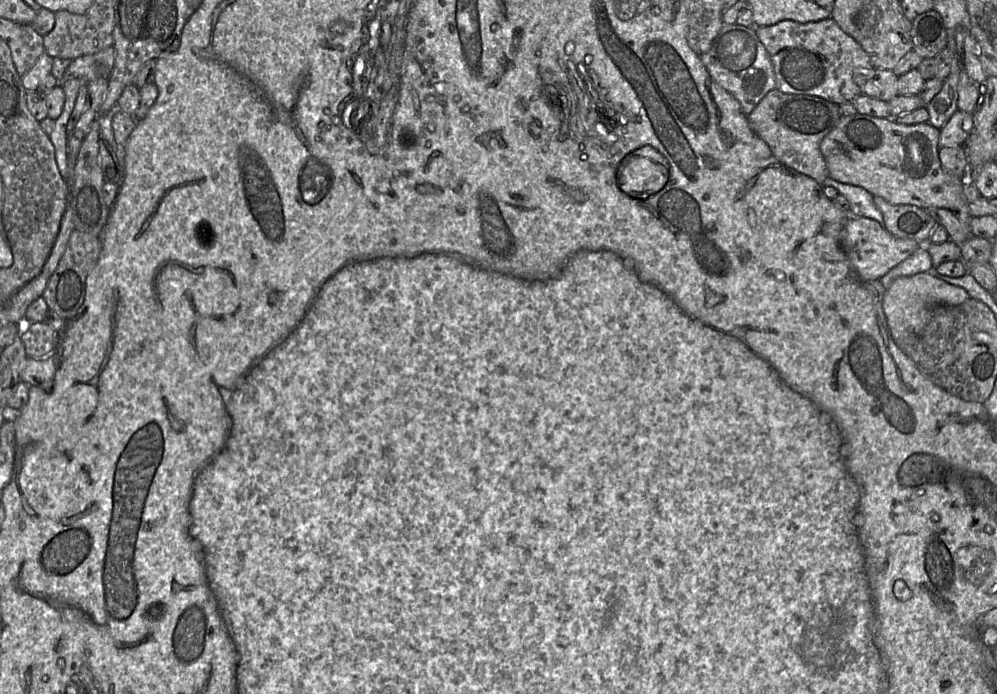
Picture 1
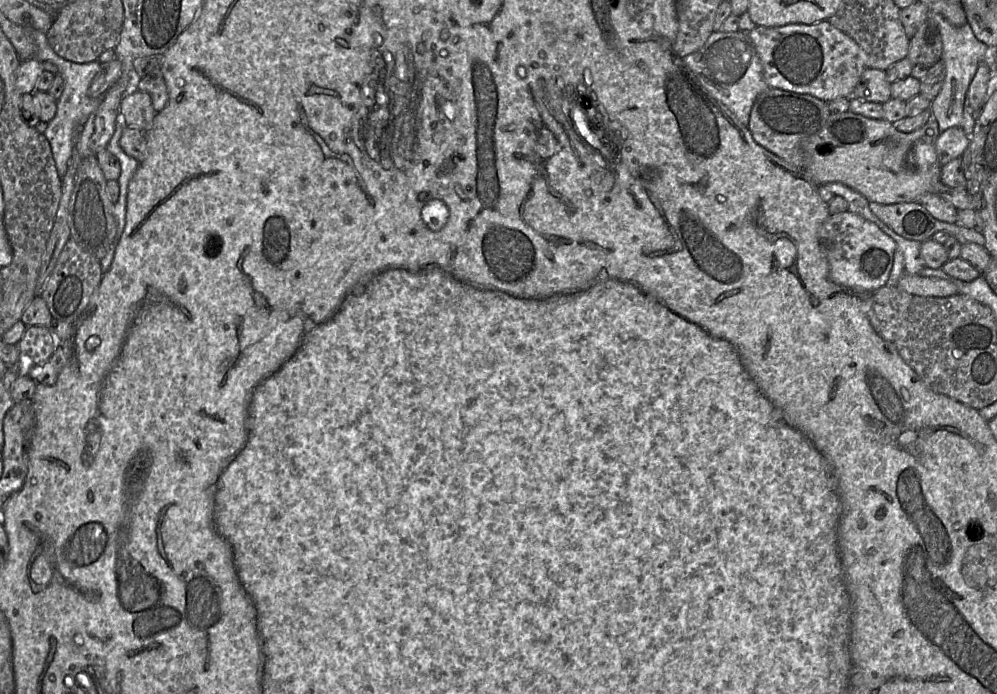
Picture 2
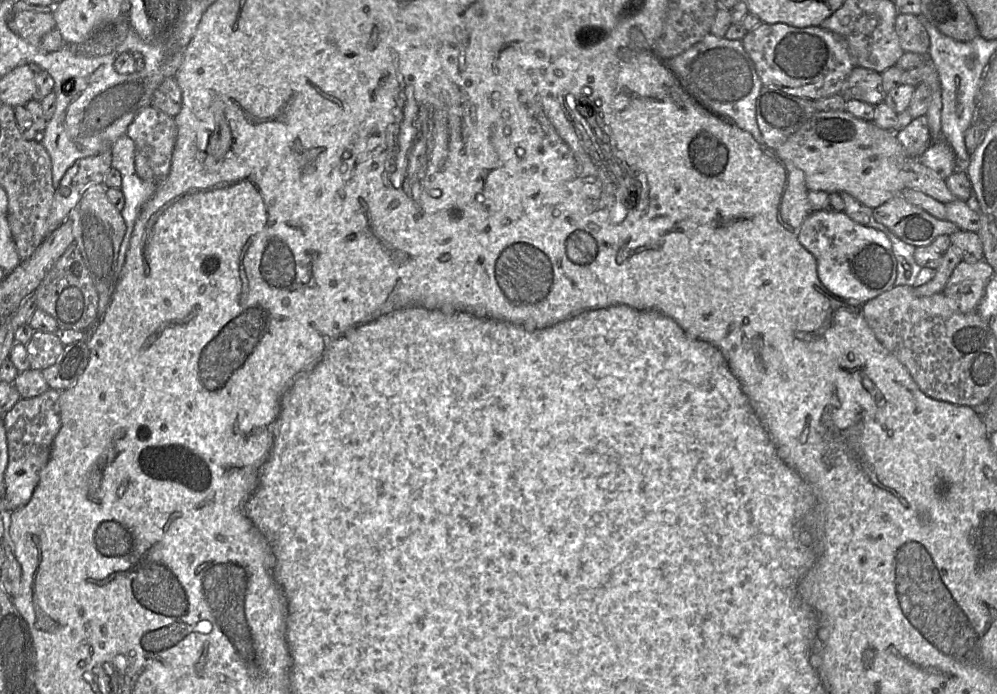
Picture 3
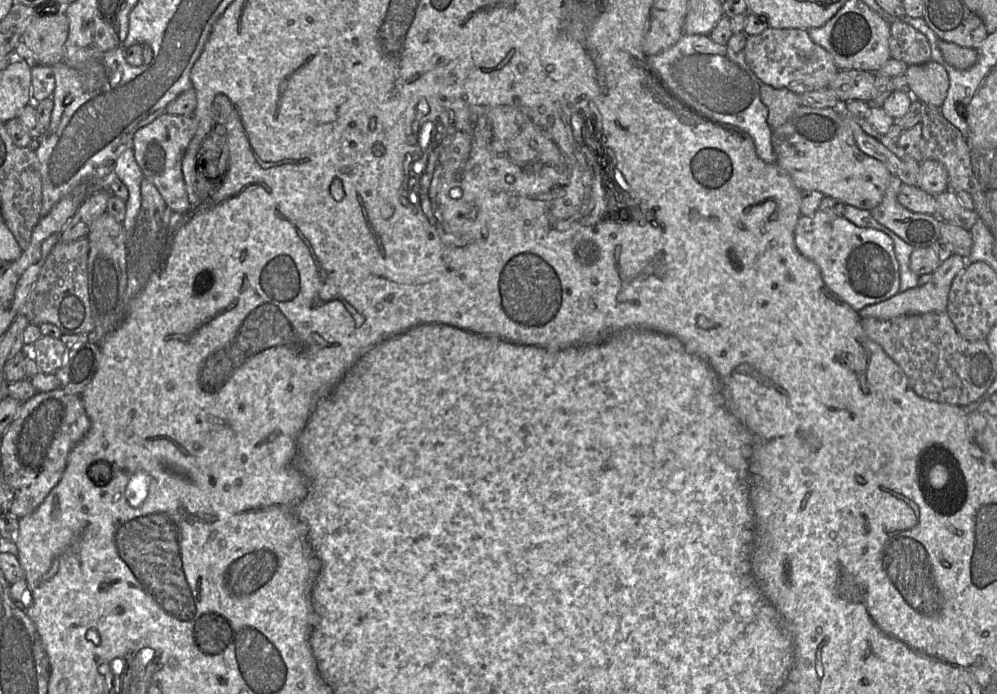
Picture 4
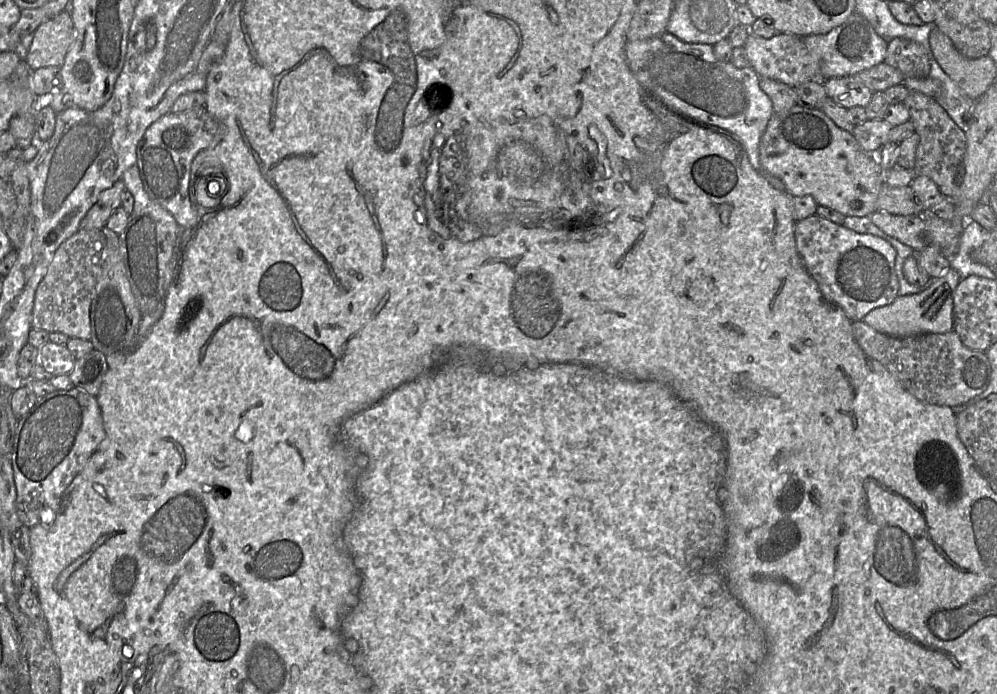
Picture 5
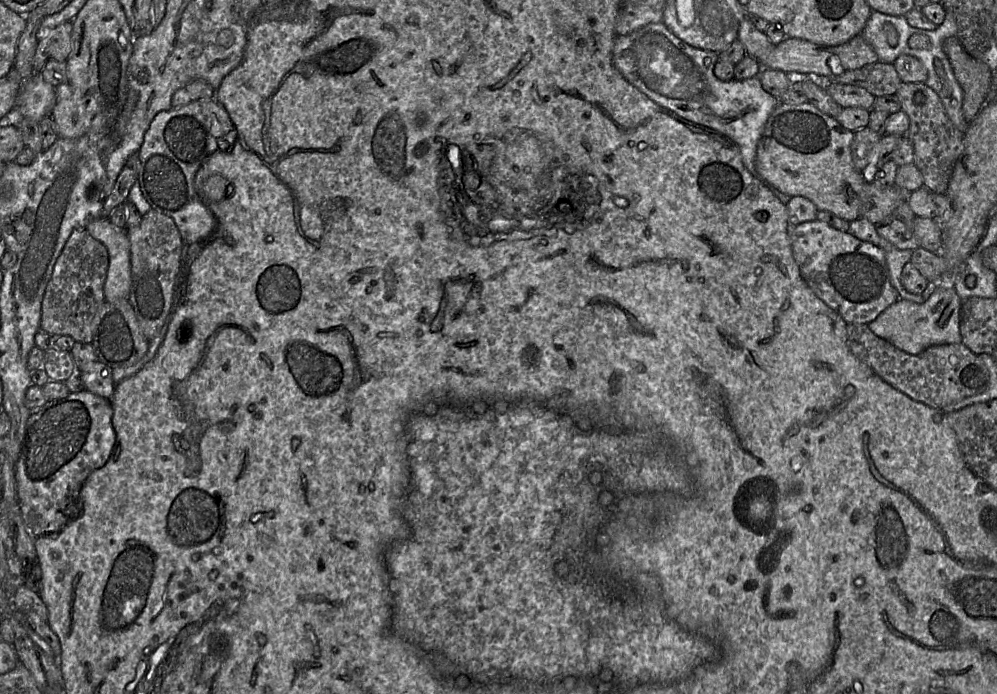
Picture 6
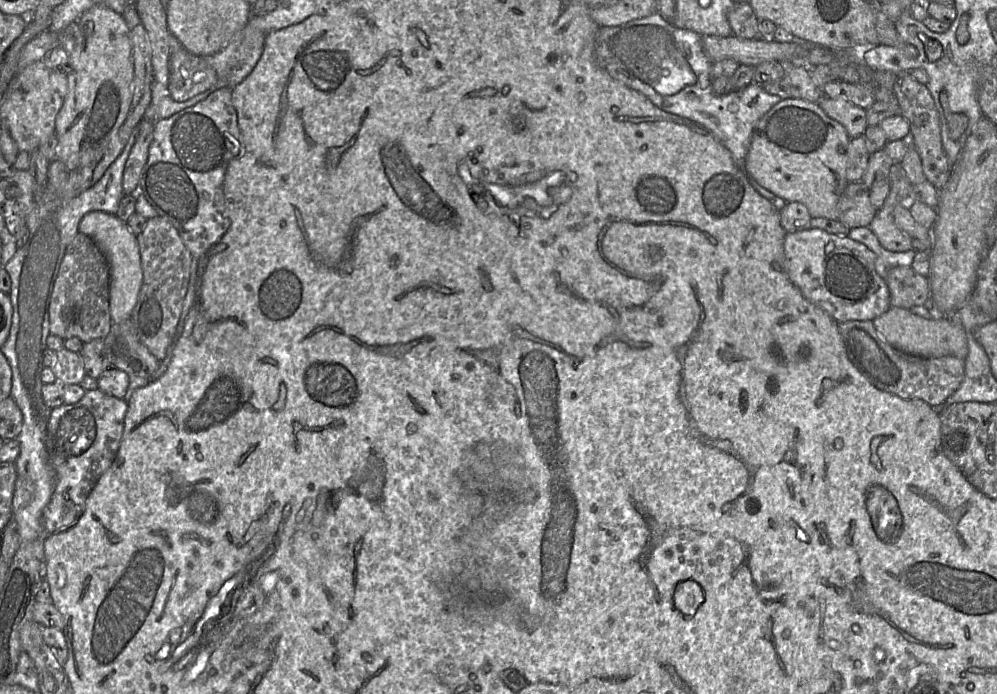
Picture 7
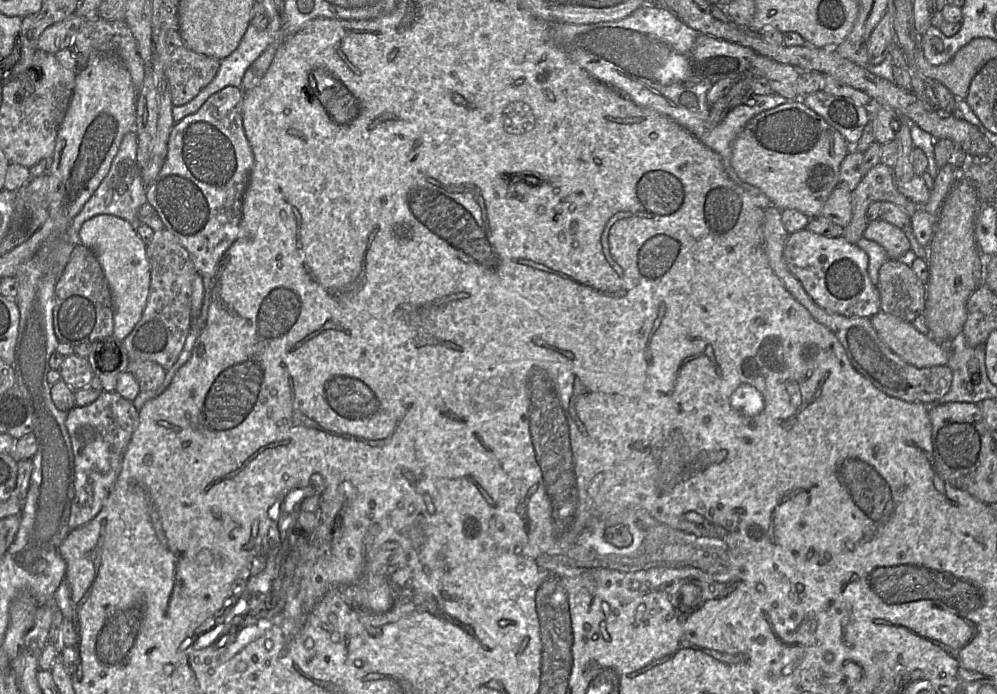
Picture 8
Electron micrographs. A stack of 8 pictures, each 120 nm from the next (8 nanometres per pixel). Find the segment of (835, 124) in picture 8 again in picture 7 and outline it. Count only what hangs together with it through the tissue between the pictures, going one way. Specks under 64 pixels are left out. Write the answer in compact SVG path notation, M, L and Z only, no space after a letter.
M822 96L817 104L823 111L842 124L849 137L862 135L867 128L867 110L844 99L832 99Z

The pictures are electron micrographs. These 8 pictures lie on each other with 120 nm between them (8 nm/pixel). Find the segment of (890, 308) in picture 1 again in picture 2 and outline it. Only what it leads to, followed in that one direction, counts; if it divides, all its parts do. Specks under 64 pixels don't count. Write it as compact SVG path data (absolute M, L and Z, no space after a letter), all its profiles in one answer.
M919 274L901 277L897 288L912 295L925 297L948 297L959 293L958 287L950 281Z

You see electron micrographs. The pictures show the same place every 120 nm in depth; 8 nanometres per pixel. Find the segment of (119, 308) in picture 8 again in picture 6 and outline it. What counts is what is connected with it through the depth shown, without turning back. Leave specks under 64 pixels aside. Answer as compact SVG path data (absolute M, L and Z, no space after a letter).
M109 218L92 220L86 231L107 249L109 266L104 283L104 297L107 302L129 299L131 288L130 242L126 229L112 224Z

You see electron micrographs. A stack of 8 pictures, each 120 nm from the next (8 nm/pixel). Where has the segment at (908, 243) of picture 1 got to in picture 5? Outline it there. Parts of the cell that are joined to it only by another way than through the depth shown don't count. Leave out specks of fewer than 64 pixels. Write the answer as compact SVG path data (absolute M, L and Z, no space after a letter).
M817 214L795 224L797 251L808 273L815 279L825 299L840 307L851 321L862 320L871 310L892 303L899 296L895 271L896 251L881 237L860 234Z

